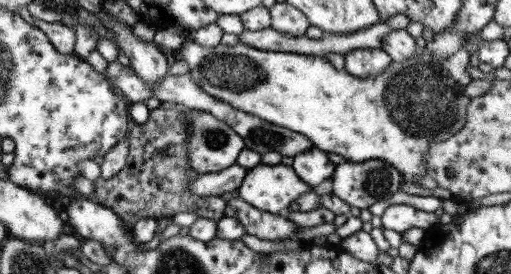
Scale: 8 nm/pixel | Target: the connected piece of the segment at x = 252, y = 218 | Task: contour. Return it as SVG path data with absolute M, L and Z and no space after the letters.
M230 198L225 202L223 213L225 217L237 219L245 234L255 235L257 239L295 239L295 233L300 228L287 221L287 218L261 211L241 198Z

